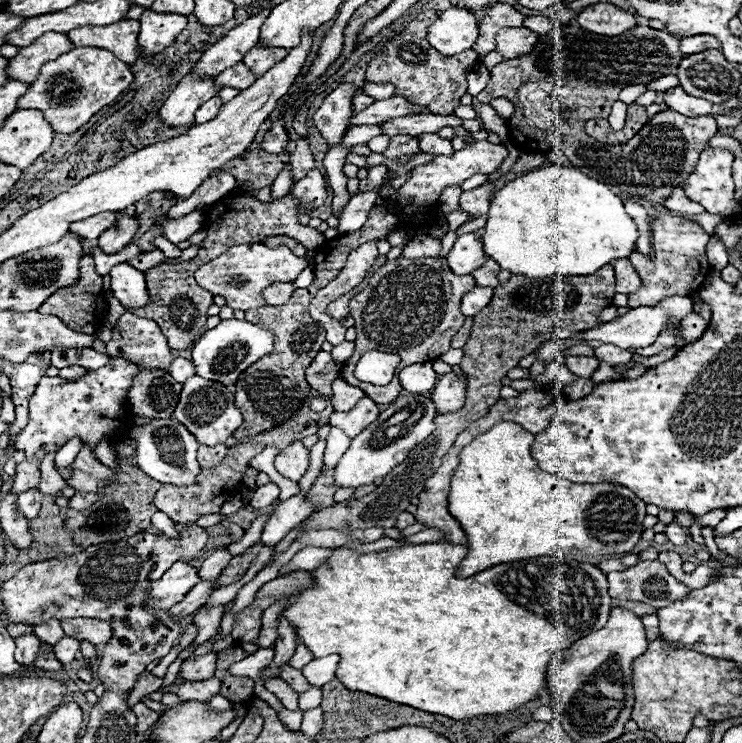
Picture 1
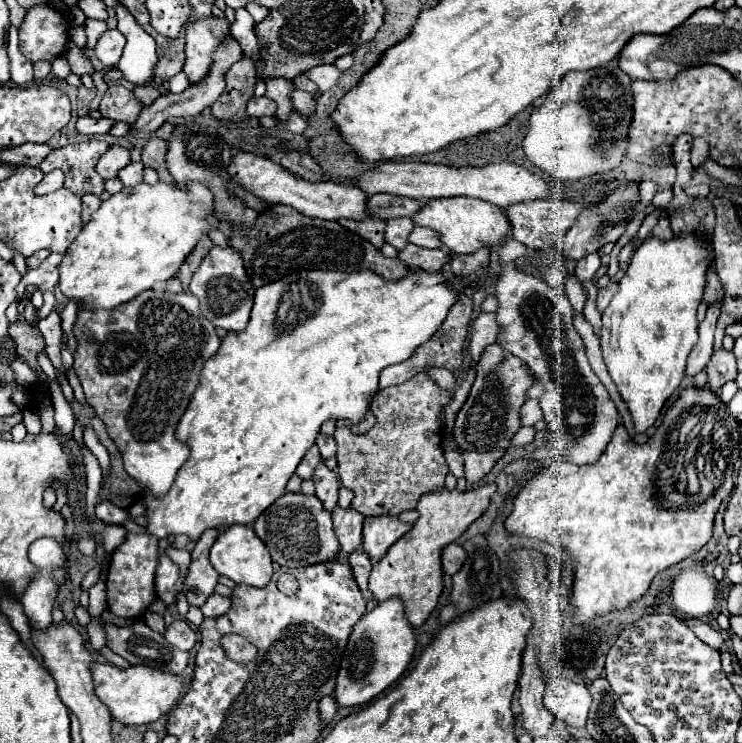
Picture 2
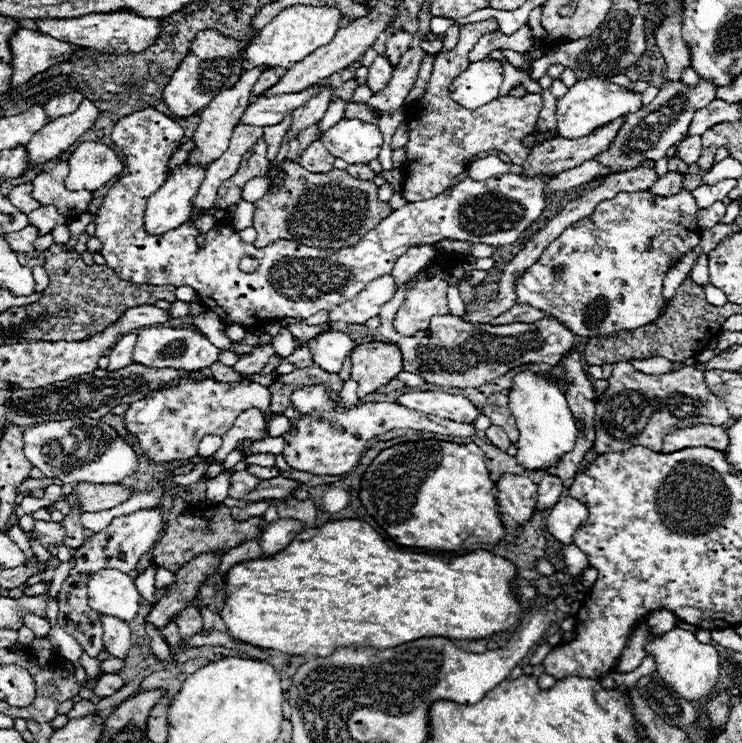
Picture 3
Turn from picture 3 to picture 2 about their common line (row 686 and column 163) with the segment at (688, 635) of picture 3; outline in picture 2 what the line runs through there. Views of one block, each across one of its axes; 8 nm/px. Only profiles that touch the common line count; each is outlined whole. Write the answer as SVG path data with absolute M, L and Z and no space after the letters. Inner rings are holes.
M94 664L92 666L92 678L94 678L94 692L98 694L100 702L108 708L110 716L116 722L140 726L150 724L158 720L162 714L168 714L180 700L180 694L184 692L180 676L150 668L150 666L130 666L130 668L118 668L112 664Z

